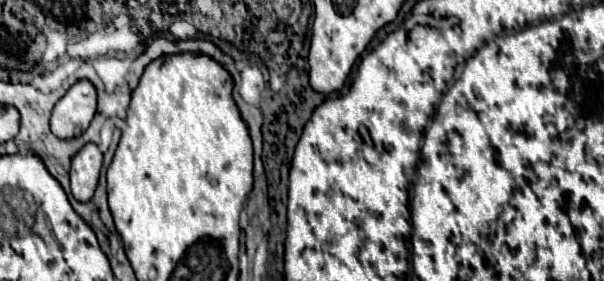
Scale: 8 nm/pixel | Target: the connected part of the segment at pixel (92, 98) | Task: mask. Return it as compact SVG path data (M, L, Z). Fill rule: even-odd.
M78 80L54 106L50 128L58 138L80 136L96 114L96 88L90 80Z

